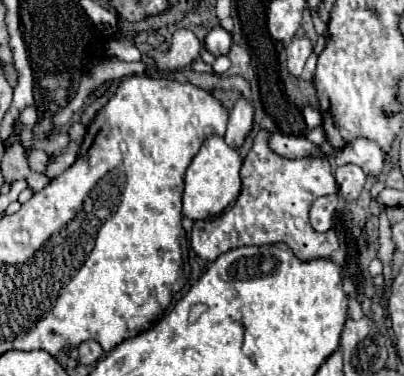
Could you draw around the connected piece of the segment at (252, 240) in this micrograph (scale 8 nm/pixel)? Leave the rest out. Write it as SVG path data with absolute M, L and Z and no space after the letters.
M259 130L251 152L243 160L243 168L241 168L243 190L241 190L237 202L223 216L217 216L213 220L197 220L193 224L191 246L199 258L213 262L219 254L233 248L229 242L231 230L241 232L243 246L249 246L249 244L263 246L263 244L283 242L293 250L293 254L299 260L311 260L311 258L319 258L319 256L329 258L331 252L339 246L333 230L325 232L325 234L317 234L317 232L313 232L313 228L309 224L309 206L319 196L339 192L335 176L329 166L329 160L281 158L267 148L267 136L269 136L269 132Z

